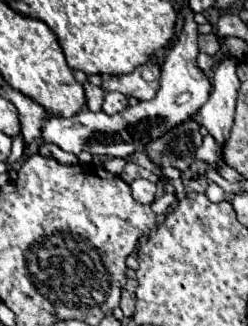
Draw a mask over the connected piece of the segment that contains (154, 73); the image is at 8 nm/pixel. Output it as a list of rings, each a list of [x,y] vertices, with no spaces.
[[[144,63],[128,75],[112,75],[110,79],[102,81],[104,91],[118,91],[126,97],[136,97],[140,101],[154,99],[156,91],[160,89],[160,65]]]

